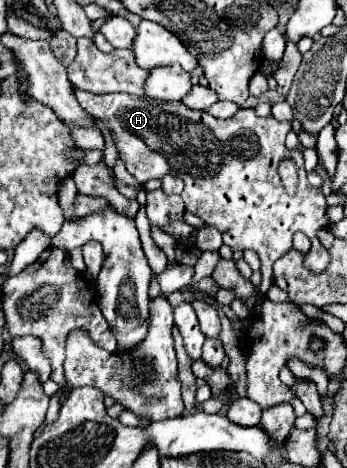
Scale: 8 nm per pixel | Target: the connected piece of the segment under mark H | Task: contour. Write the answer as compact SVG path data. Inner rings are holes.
M74 89L78 103L84 111L88 111L92 117L98 117L108 129L116 143L116 149L120 157L126 163L126 169L130 175L180 175L184 181L182 201L186 205L188 213L198 215L206 225L216 227L222 233L222 239L232 249L254 249L262 261L262 285L260 293L266 295L266 291L272 285L272 265L278 257L286 255L292 247L292 235L296 231L302 231L312 241L312 271L320 273L328 265L328 251L316 237L316 233L328 225L328 219L324 217L326 211L326 199L322 189L310 187L306 181L304 171L304 159L302 153L288 151L284 145L284 139L292 125L288 121L276 121L274 117L260 117L254 109L240 107L238 113L230 119L216 119L206 111L194 111L186 107L182 101L156 101L156 99L138 99L136 95L124 95L124 93L112 93L112 95L92 95L84 93L80 89ZM292 159L298 167L298 189L296 195L288 195L280 175L278 167L280 161Z

